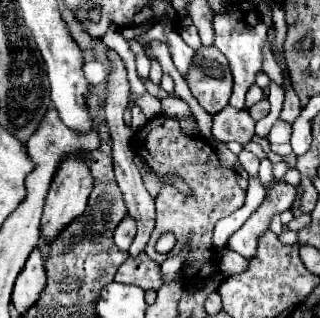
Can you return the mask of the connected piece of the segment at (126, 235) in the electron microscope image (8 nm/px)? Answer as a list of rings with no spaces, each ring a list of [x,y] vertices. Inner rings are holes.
[[[126,216],[126,218],[118,224],[118,228],[114,230],[114,242],[116,242],[118,250],[128,252],[134,236],[136,236],[136,222],[134,222],[134,218]]]

